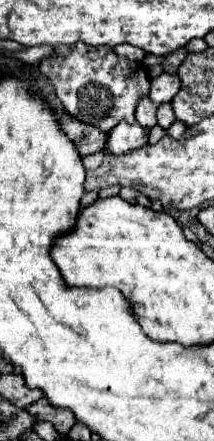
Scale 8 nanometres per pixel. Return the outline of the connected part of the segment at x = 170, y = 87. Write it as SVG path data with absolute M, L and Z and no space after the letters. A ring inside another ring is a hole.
M162 73L160 77L154 77L152 81L152 89L150 89L150 99L156 103L156 105L162 105L162 103L170 103L172 97L176 97L176 93L180 91L180 77L178 75L170 75L170 73Z

